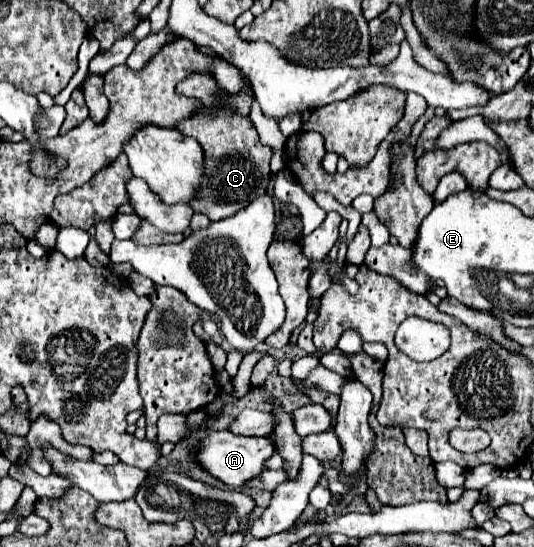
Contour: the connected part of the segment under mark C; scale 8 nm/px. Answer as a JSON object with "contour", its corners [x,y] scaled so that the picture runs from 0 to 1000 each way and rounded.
{"contour":[[[365,130],[350,144],[335,148],[328,166],[346,177],[365,177],[380,192],[380,199],[365,203],[358,214],[335,221],[331,229],[339,247],[373,258],[384,291],[380,335],[354,375],[361,378],[361,386],[384,389],[395,404],[410,404],[418,397],[429,397],[433,389],[444,389],[466,367],[485,360],[485,353],[500,349],[500,335],[507,327],[504,291],[511,276],[485,258],[485,247],[463,214],[433,203],[418,188],[418,170],[395,133]]]}

